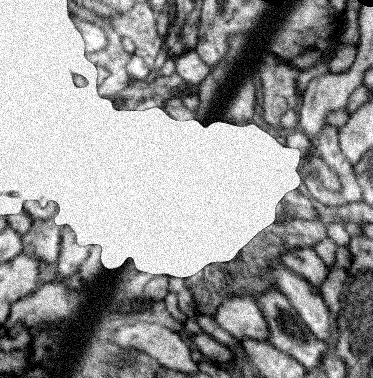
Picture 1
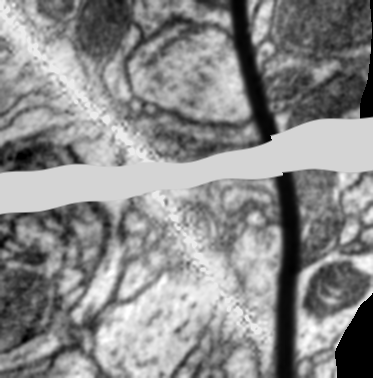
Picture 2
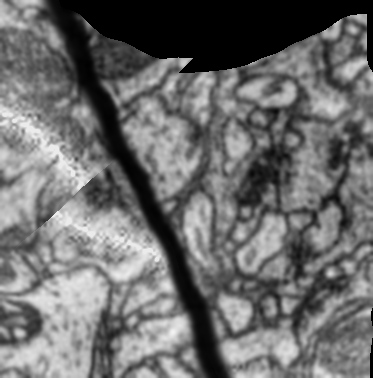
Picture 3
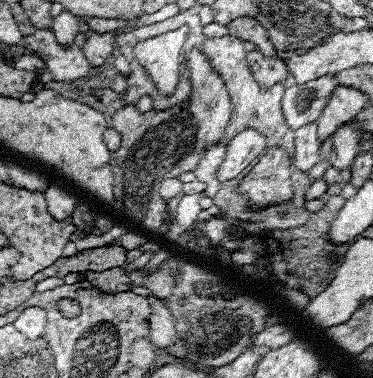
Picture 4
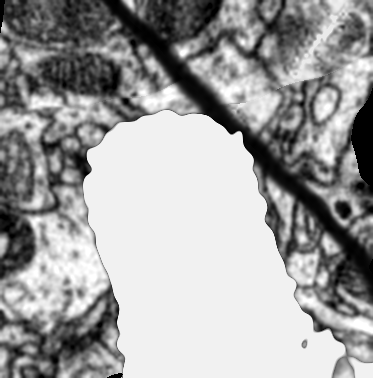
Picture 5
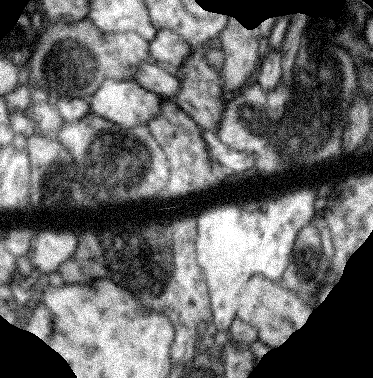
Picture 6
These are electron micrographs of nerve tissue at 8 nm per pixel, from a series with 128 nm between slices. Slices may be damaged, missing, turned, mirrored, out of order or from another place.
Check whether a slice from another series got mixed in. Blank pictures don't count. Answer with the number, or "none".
6

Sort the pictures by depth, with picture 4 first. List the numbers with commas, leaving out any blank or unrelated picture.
4, 1, 3, 5, 2

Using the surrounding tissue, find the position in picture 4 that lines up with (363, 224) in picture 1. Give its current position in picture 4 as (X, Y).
(210, 1)

